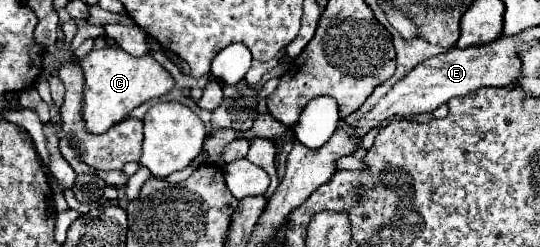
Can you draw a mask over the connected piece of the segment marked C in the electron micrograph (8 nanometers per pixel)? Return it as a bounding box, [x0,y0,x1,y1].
[44,45,174,133]

